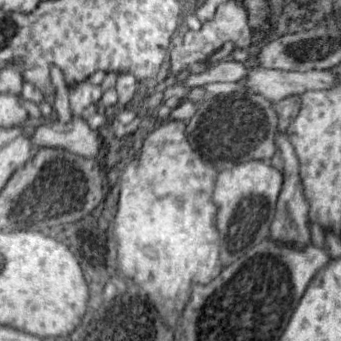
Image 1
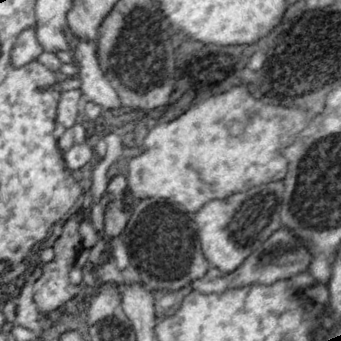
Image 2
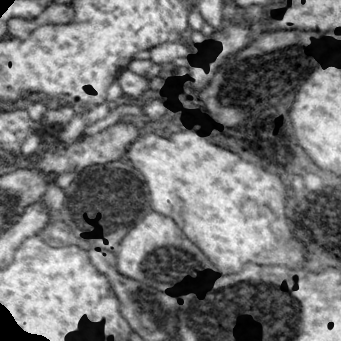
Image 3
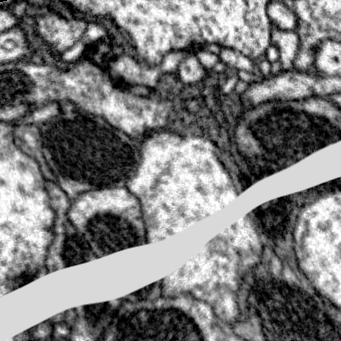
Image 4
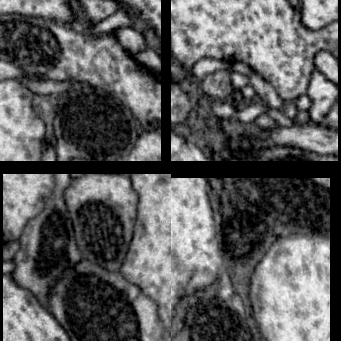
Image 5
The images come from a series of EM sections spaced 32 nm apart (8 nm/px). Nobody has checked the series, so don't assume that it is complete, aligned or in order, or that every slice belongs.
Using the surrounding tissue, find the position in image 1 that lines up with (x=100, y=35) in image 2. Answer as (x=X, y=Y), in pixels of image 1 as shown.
(x=22, y=167)

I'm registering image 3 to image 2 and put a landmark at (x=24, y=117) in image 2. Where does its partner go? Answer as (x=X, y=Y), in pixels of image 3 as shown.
(x=139, y=19)

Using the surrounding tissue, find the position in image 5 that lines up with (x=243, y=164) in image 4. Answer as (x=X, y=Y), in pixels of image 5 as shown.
(x=230, y=210)

